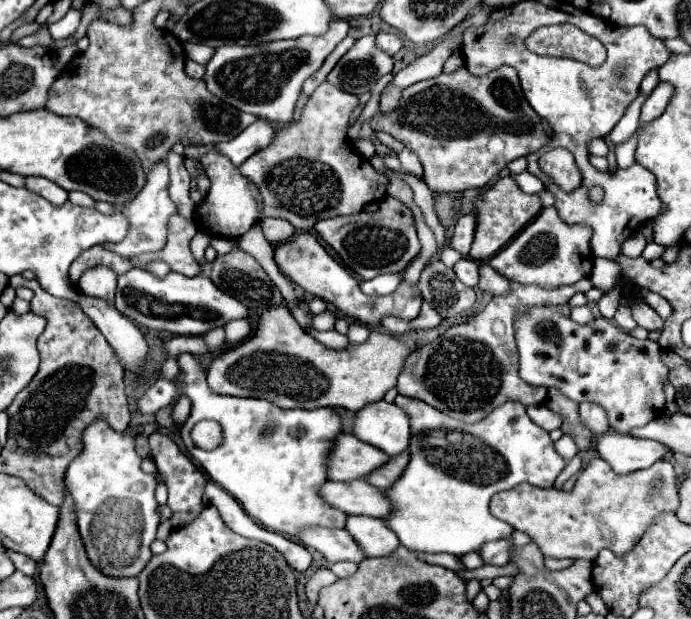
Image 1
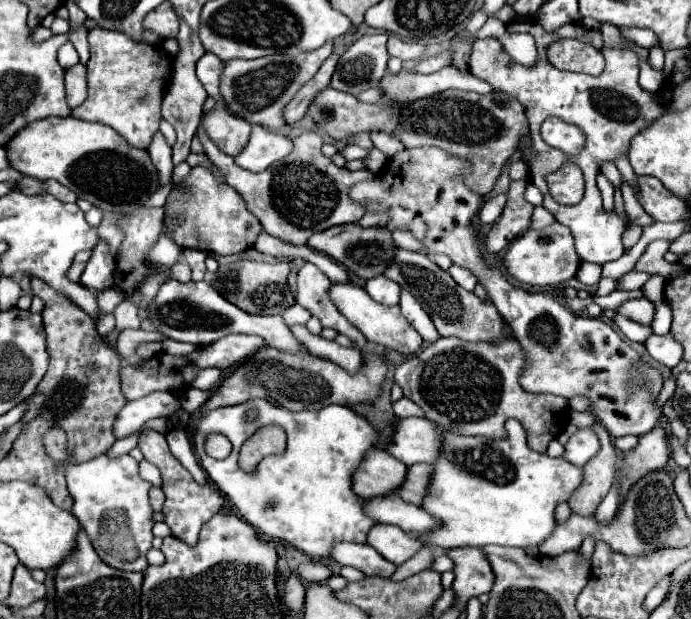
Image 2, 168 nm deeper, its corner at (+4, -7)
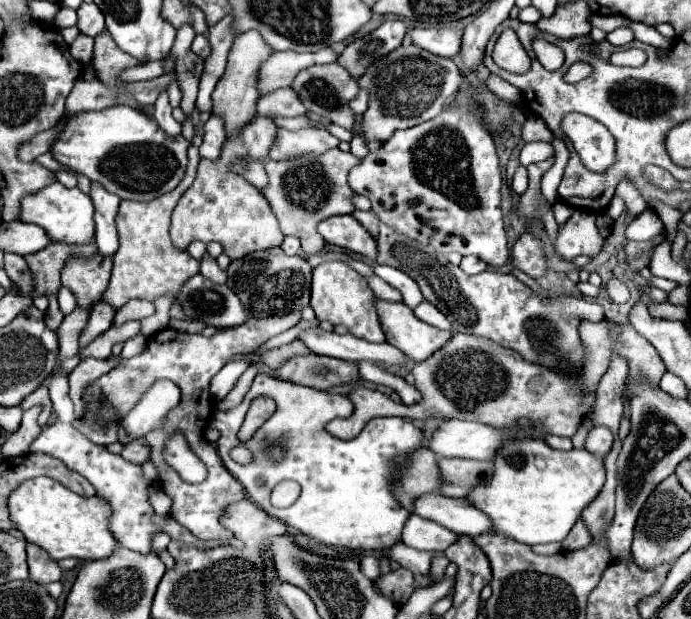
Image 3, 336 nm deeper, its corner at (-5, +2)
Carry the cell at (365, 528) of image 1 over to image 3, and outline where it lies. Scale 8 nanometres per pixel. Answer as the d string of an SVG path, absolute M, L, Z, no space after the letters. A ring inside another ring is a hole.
M411 515L403 531L403 543L419 551L445 551L457 539L459 535L453 533L451 529L431 519L423 519L419 515Z

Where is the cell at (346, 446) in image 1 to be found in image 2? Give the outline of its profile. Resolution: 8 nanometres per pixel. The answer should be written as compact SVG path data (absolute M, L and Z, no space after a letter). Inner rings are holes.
M372 448L362 456L362 462L352 474L352 490L360 498L392 494L392 488L404 480L404 472L406 464L384 450Z

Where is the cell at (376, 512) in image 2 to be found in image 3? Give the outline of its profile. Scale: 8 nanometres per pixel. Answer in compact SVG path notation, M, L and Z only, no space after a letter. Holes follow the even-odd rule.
M425 495L425 499L417 499L417 515L425 519L433 519L459 535L477 537L483 533L493 533L491 519L469 499L453 499L445 495Z

